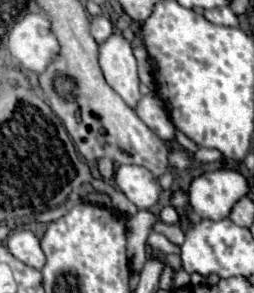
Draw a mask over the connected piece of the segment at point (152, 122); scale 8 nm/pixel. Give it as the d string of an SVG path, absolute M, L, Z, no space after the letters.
M148 94L144 96L138 106L136 106L136 114L138 118L156 134L160 136L164 142L176 142L176 136L174 136L174 124L166 112L166 106L164 102L160 102L160 98Z

